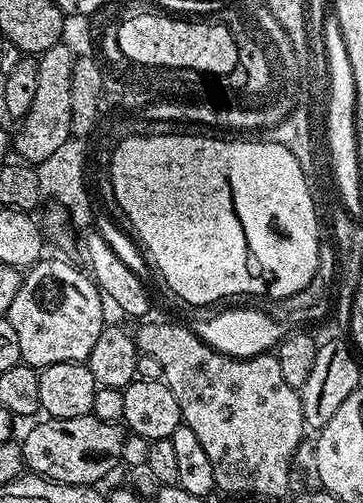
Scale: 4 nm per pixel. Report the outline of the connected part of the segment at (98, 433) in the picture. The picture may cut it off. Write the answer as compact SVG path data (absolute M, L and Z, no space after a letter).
M92 415L75 419L49 417L44 420L38 420L38 425L21 441L25 467L30 474L64 485L96 486L101 483L97 481L103 480L116 465L122 464L127 433L120 424L112 425Z

